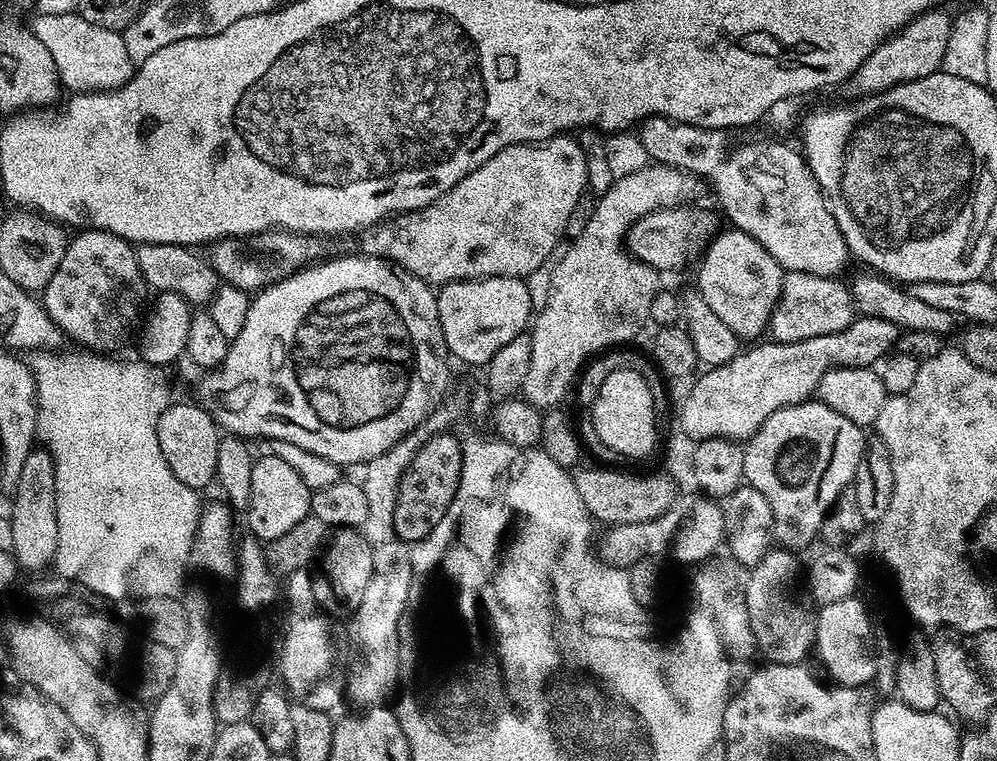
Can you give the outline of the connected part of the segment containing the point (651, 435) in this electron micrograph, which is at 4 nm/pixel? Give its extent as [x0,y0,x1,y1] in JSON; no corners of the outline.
[592,368,658,460]

